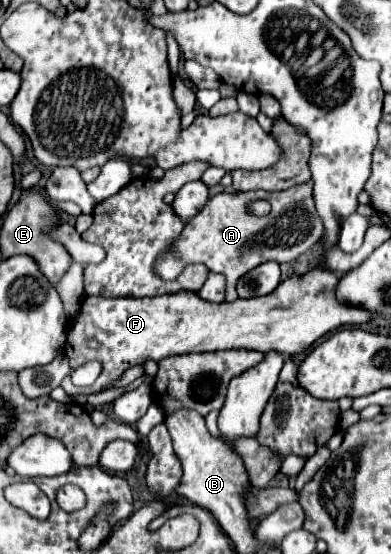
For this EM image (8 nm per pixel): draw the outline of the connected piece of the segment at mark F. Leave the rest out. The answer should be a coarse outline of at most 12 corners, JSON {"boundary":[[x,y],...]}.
{"boundary":[[311,269],[267,297],[85,297],[63,353],[97,393],[147,359],[303,353],[371,319]]}

